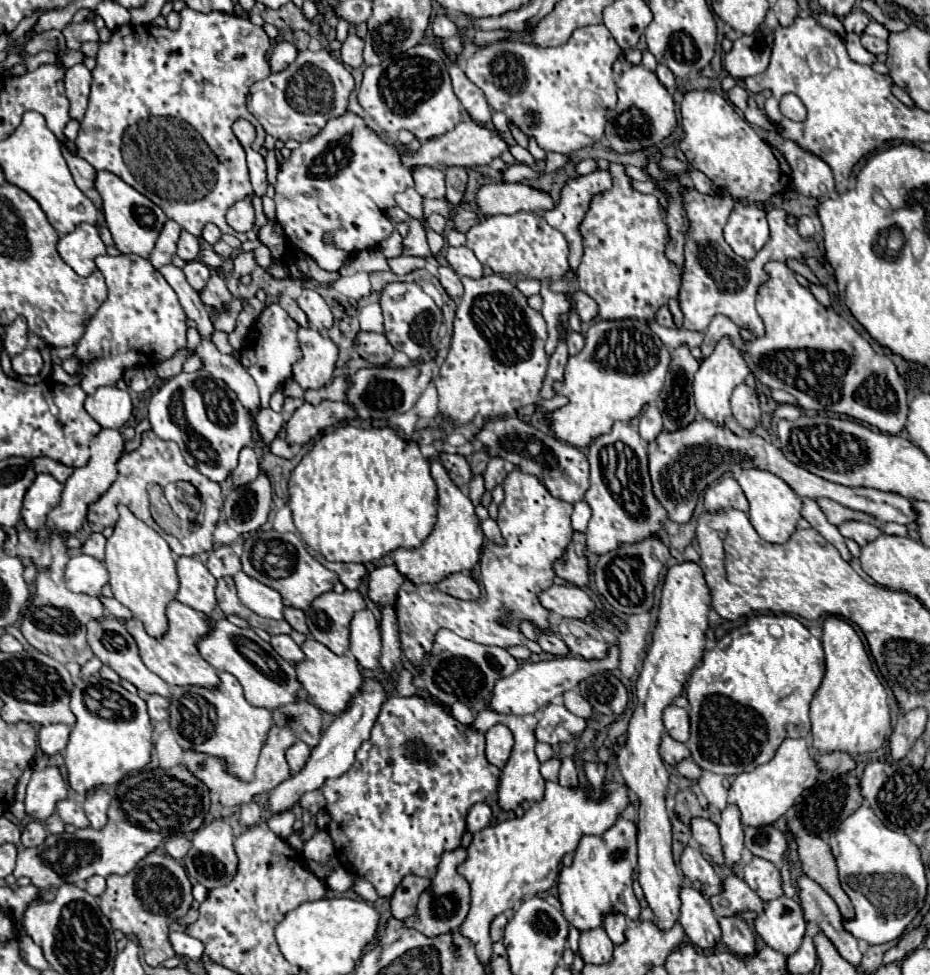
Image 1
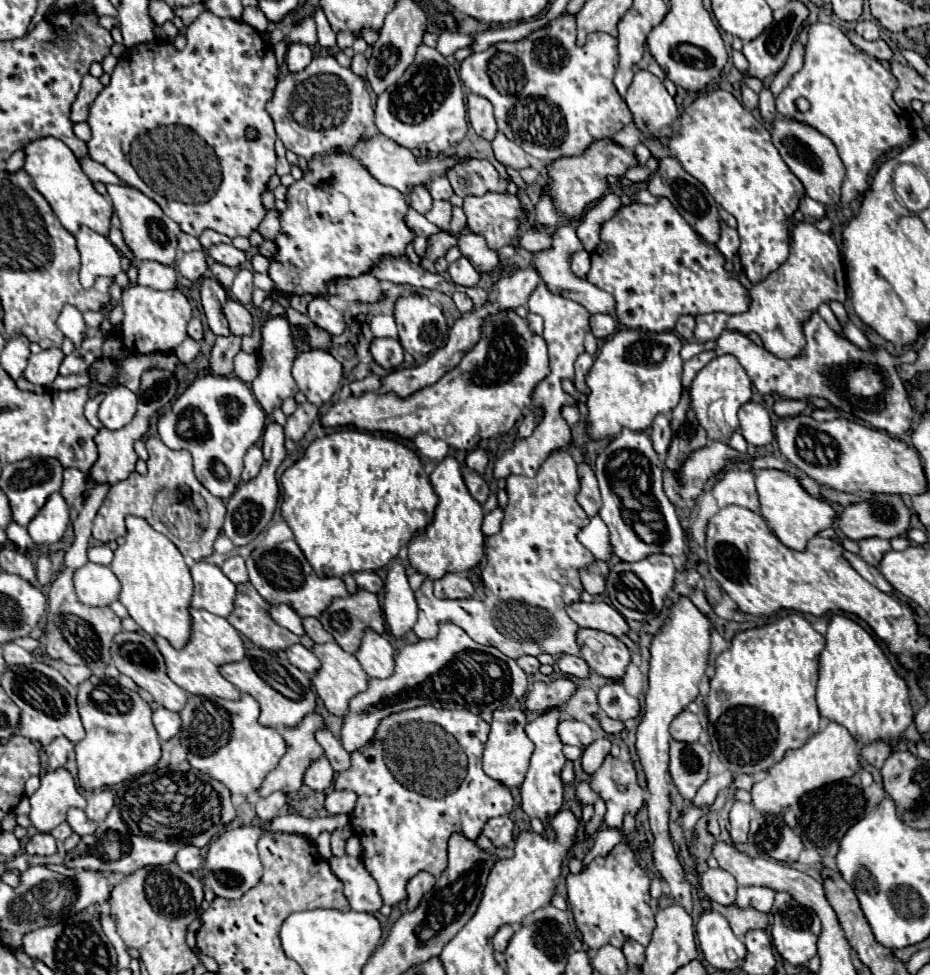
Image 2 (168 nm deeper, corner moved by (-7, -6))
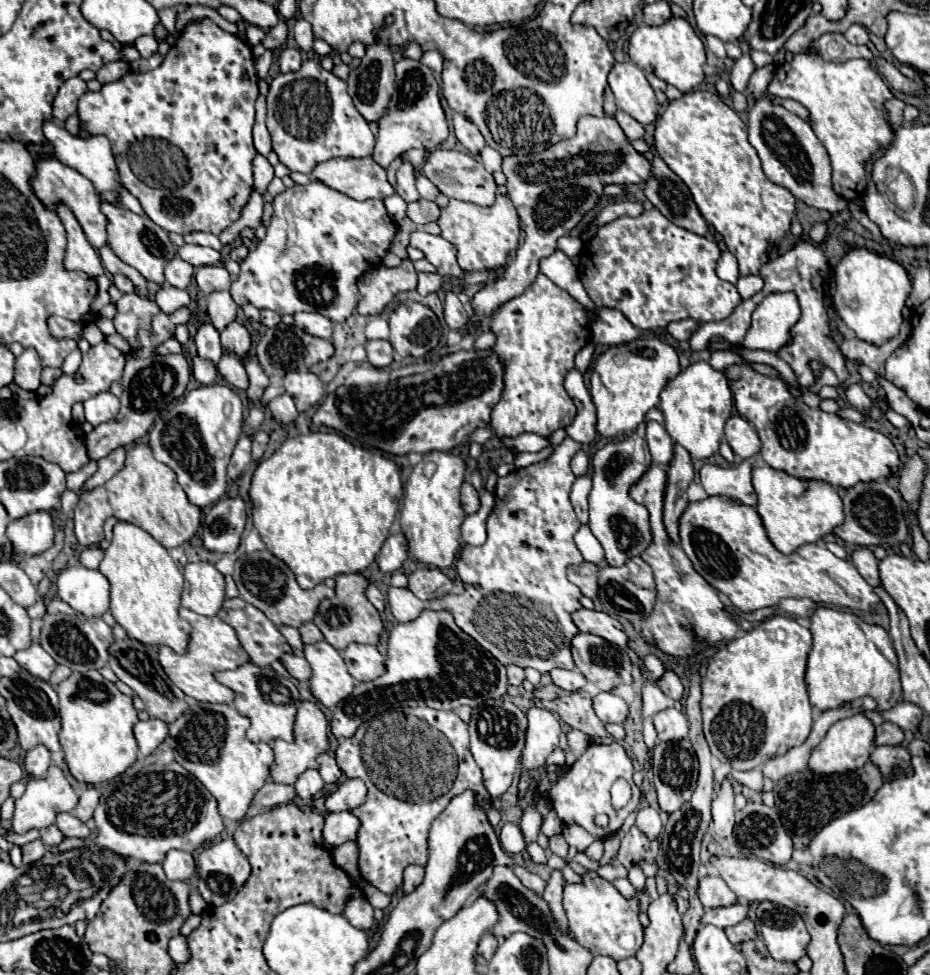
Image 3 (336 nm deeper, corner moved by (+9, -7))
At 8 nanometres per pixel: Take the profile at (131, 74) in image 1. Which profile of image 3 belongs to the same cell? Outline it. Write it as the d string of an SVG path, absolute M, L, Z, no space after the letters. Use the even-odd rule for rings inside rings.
M200 18L200 20L186 24L180 38L170 48L170 52L166 54L164 62L158 68L154 68L150 72L130 70L120 80L102 84L102 88L98 92L86 92L78 102L80 136L96 136L96 134L108 136L110 144L112 144L112 154L116 156L116 166L118 166L122 184L130 192L134 192L134 196L140 200L148 218L154 220L158 226L162 226L166 232L176 232L176 234L184 236L184 234L200 230L200 232L212 232L218 236L234 220L238 220L238 216L240 216L240 212L242 212L242 208L248 202L250 192L252 192L252 160L256 156L256 148L252 144L252 126L254 126L254 114L256 114L256 110L254 110L256 96L258 96L258 76L256 76L254 54L252 54L250 46L244 44L238 36L232 36L232 34L224 32L222 28L218 28L210 18ZM130 162L132 164L136 162L136 174L132 172Z

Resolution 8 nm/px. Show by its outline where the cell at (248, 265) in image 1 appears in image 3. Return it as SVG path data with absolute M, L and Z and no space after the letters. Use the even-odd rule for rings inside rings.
M228 290L224 292L212 292L208 296L208 314L216 330L222 330L228 322L236 318L238 304L232 300L232 294Z

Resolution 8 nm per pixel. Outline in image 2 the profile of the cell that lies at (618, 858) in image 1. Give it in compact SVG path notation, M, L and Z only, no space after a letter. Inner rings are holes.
M618 843L608 857L596 857L586 871L568 875L568 903L582 933L582 941L592 951L598 951L606 943L622 947L630 939L646 947L656 927L648 901L650 879L636 865L636 851L626 843Z

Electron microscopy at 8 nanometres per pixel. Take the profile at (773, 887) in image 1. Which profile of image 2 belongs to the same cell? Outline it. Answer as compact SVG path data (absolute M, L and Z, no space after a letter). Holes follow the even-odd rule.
M738 887L738 897L736 897L736 905L740 909L748 909L754 907L756 911L762 913L770 913L772 903L774 903L774 891L768 887Z

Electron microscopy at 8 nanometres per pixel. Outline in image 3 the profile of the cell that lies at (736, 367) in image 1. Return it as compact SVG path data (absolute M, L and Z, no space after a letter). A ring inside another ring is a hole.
M694 362L686 370L682 370L676 378L672 378L660 394L660 408L666 418L666 430L682 444L692 458L708 458L712 456L722 438L724 438L724 422L732 414L732 392L724 372L714 370L708 362Z

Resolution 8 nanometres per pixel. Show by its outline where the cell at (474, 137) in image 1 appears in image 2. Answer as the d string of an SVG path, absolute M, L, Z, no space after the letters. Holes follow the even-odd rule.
M376 135L372 139L364 139L360 141L354 149L352 149L352 157L358 159L366 171L378 179L382 185L388 185L388 187L394 187L398 189L400 193L408 195L412 191L412 187L420 185L420 183L428 183L434 175L442 175L448 171L448 167L452 167L452 163L456 163L458 157L446 157L446 155L440 155L440 157L414 157L406 147L400 147L398 143L392 143L392 139L384 137L384 135Z

